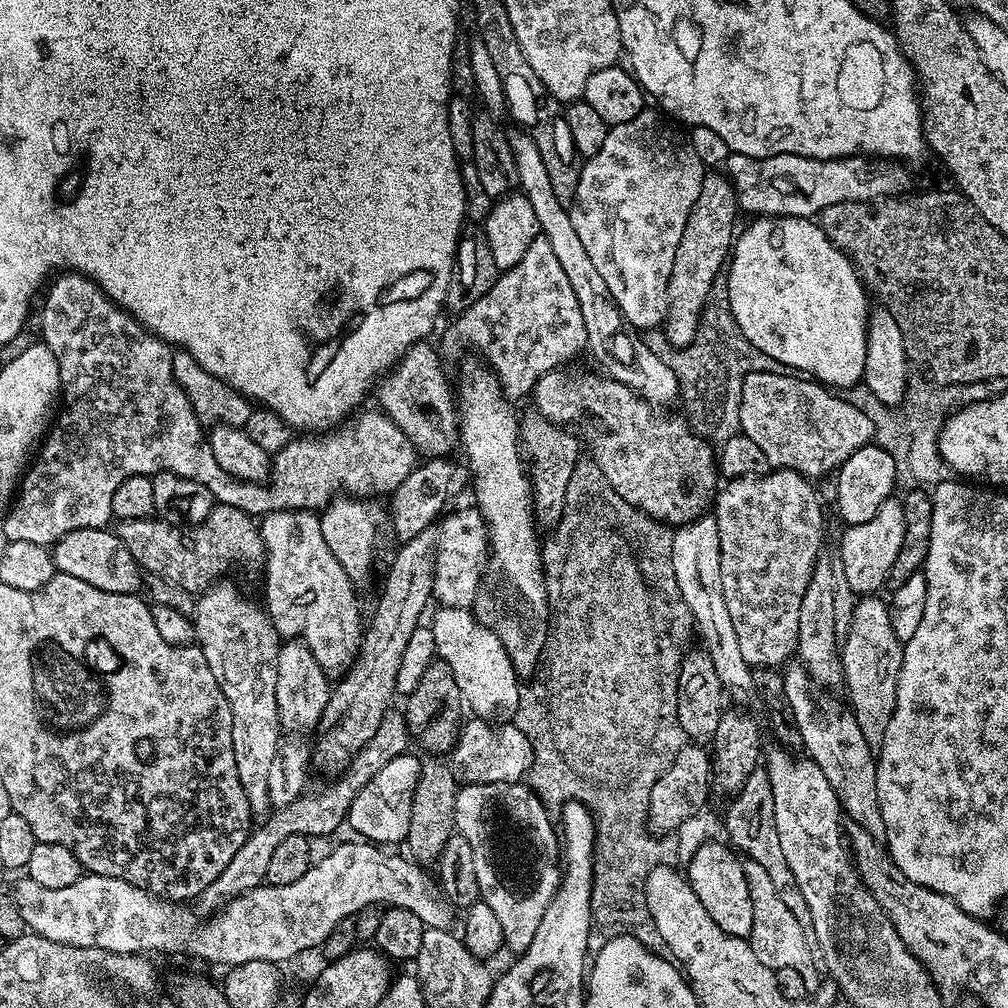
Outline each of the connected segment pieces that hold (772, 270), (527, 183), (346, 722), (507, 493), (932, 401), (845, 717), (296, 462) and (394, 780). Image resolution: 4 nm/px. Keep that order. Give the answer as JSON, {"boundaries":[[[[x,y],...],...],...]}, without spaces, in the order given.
{"boundaries":[[[[762,216],[751,221],[753,224],[744,233],[737,235],[734,247],[730,252],[730,263],[727,265],[728,293],[730,294],[730,310],[746,336],[748,341],[762,354],[785,365],[788,370],[795,370],[800,374],[807,374],[815,378],[823,385],[831,386],[836,390],[852,388],[859,385],[864,379],[864,367],[866,366],[866,334],[868,333],[868,318],[870,315],[869,295],[865,285],[858,275],[858,269],[839,248],[835,248],[826,238],[826,234],[820,229],[819,223],[802,216]]],[[[523,130],[508,132],[510,150],[514,150],[514,166],[518,166],[518,188],[528,197],[530,206],[534,206],[534,214],[540,223],[541,233],[548,239],[570,286],[574,286],[574,298],[578,298],[578,310],[582,310],[582,318],[586,326],[586,348],[601,364],[603,371],[612,379],[622,382],[635,390],[643,400],[653,406],[677,403],[680,395],[676,371],[668,362],[660,357],[651,343],[643,340],[641,333],[629,324],[614,298],[607,288],[602,274],[594,267],[590,254],[582,246],[578,233],[574,231],[572,213],[554,194],[550,173],[546,171],[546,162],[542,162],[542,154],[538,146],[534,146],[534,138]]],[[[435,527],[422,530],[418,538],[410,538],[399,545],[396,557],[388,568],[388,578],[380,601],[372,612],[372,621],[367,621],[362,632],[360,650],[351,668],[334,684],[334,691],[326,702],[326,710],[318,725],[320,737],[316,748],[328,752],[324,764],[332,774],[344,772],[356,752],[374,738],[375,731],[382,724],[382,718],[390,711],[388,704],[397,695],[398,666],[402,666],[402,654],[410,642],[410,634],[421,627],[420,615],[433,599],[434,562],[438,532]]],[[[487,367],[468,368],[460,376],[460,390],[458,386],[458,412],[460,415],[460,435],[462,437],[462,448],[468,451],[468,464],[476,471],[476,500],[475,507],[480,509],[480,513],[484,515],[484,520],[488,523],[488,562],[484,565],[484,576],[480,579],[480,589],[476,595],[476,600],[472,603],[470,609],[476,621],[483,628],[489,628],[498,638],[498,642],[502,642],[502,646],[506,650],[506,654],[510,658],[510,662],[514,666],[516,675],[521,678],[531,677],[535,670],[535,666],[540,661],[540,657],[544,654],[544,647],[548,642],[550,635],[550,596],[548,600],[548,588],[544,585],[544,560],[540,557],[540,540],[536,537],[538,533],[538,525],[534,519],[534,505],[532,503],[532,481],[526,475],[526,460],[522,455],[522,441],[518,435],[518,416],[512,413],[512,408],[507,404],[506,393],[500,387],[499,380]]],[[[982,382],[931,387],[928,389],[913,387],[904,404],[889,411],[889,424],[904,424],[904,428],[900,428],[896,436],[892,436],[892,432],[884,432],[878,437],[880,448],[887,450],[894,461],[897,485],[904,490],[920,488],[928,490],[949,479],[949,466],[937,449],[940,431],[957,408],[964,407],[967,402],[985,400],[988,396],[987,385]]],[[[792,662],[783,669],[786,686],[786,702],[794,710],[794,722],[798,722],[798,734],[807,759],[812,760],[826,774],[826,782],[840,799],[843,815],[862,830],[866,830],[875,840],[883,841],[886,822],[882,822],[882,806],[878,806],[878,778],[874,750],[862,738],[858,730],[856,715],[847,703],[835,700],[831,691],[818,686],[812,675],[799,662]]],[[[68,270],[63,274],[57,275],[55,279],[51,281],[47,292],[48,297],[44,300],[44,309],[40,312],[40,328],[44,331],[44,336],[42,336],[43,344],[52,351],[54,358],[58,362],[58,370],[60,371],[60,391],[62,393],[62,408],[64,404],[64,413],[62,413],[61,416],[59,413],[59,415],[55,417],[54,423],[51,425],[46,439],[39,445],[38,455],[31,461],[30,467],[25,471],[18,485],[18,491],[15,493],[12,503],[6,515],[3,517],[3,520],[5,520],[4,524],[2,524],[2,530],[9,541],[38,542],[45,546],[51,546],[74,530],[105,527],[105,525],[109,523],[107,520],[111,521],[113,519],[112,503],[114,502],[114,492],[118,490],[118,486],[122,486],[122,482],[126,482],[126,478],[130,478],[131,476],[153,477],[157,472],[178,474],[182,478],[190,478],[190,482],[202,482],[202,486],[206,486],[206,490],[210,490],[210,494],[214,497],[217,504],[234,506],[250,517],[263,518],[267,516],[269,512],[281,512],[284,508],[293,508],[295,512],[316,512],[317,510],[323,510],[327,508],[329,504],[333,503],[341,494],[347,494],[352,498],[369,498],[368,496],[374,495],[375,492],[391,494],[391,492],[393,492],[398,485],[416,469],[418,453],[416,447],[412,445],[410,438],[408,438],[404,431],[396,424],[393,424],[390,417],[384,415],[383,411],[375,410],[376,412],[361,411],[359,413],[361,416],[358,417],[359,415],[357,415],[355,417],[355,420],[357,419],[356,424],[352,424],[353,422],[341,423],[339,427],[329,431],[327,434],[297,435],[286,447],[284,447],[284,449],[272,456],[272,470],[266,483],[250,482],[249,480],[234,478],[234,474],[228,474],[226,470],[222,470],[222,466],[218,466],[218,461],[214,458],[214,450],[210,446],[210,442],[206,435],[205,425],[201,424],[199,418],[194,414],[194,410],[190,406],[190,398],[186,398],[182,386],[178,386],[178,382],[174,378],[174,366],[172,365],[173,349],[165,340],[161,340],[159,336],[148,331],[148,329],[137,322],[126,309],[117,306],[113,300],[92,281],[92,278],[84,275],[83,272]]],[[[405,754],[395,756],[382,770],[367,782],[354,798],[348,810],[347,827],[357,832],[357,837],[377,846],[396,846],[396,843],[407,841],[410,826],[410,806],[414,798],[416,783],[420,777],[421,757]]]]}

